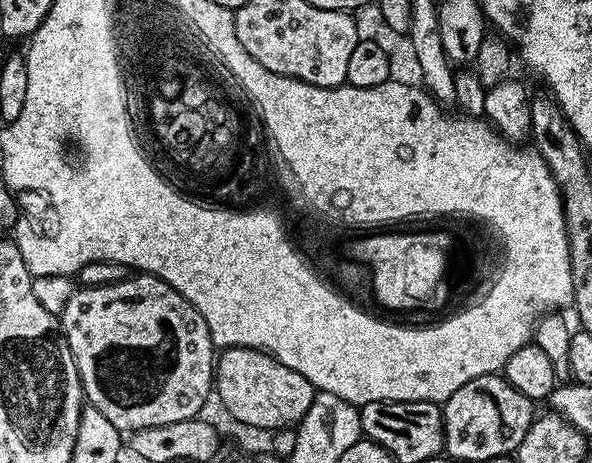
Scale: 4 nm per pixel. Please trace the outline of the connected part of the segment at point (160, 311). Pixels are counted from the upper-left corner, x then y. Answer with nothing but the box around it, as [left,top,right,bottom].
[61,273,217,433]

